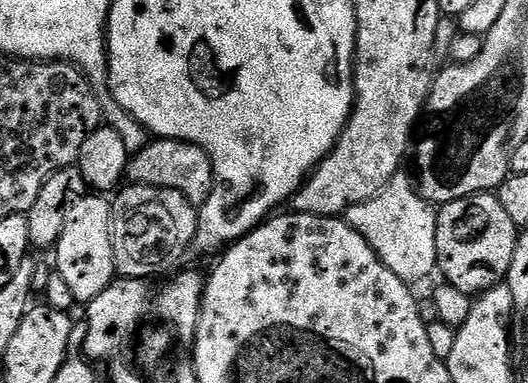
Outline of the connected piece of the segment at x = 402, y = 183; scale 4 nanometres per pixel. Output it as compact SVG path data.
M400 173L392 177L369 201L353 205L345 212L345 222L377 253L377 257L401 281L416 285L437 271L437 211L418 193L412 176Z

